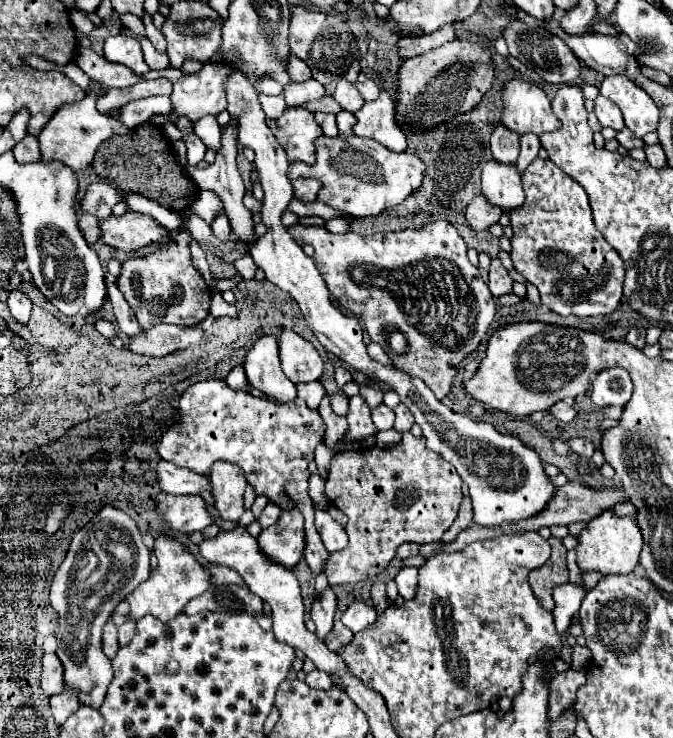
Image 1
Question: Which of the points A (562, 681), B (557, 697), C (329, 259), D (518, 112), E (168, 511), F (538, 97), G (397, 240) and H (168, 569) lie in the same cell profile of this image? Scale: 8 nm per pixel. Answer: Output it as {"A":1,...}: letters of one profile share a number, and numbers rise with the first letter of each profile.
{"A":1,"B":1,"C":2,"D":3,"E":4,"F":3,"G":2,"H":5}

